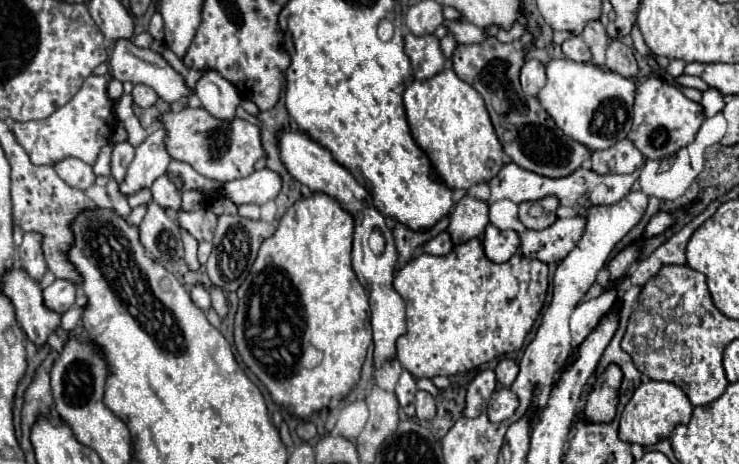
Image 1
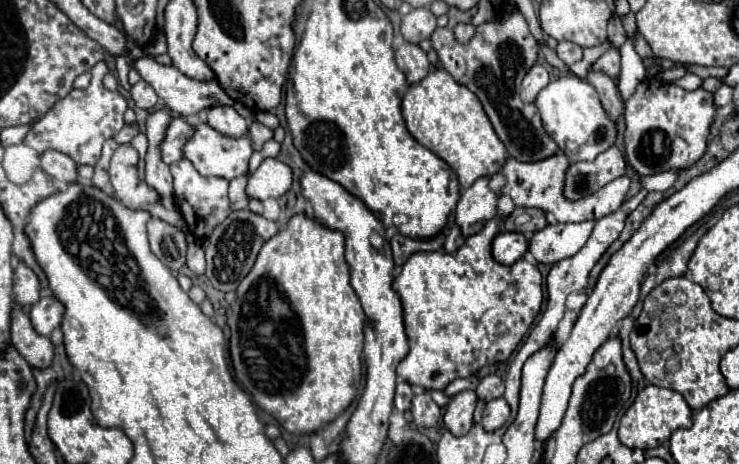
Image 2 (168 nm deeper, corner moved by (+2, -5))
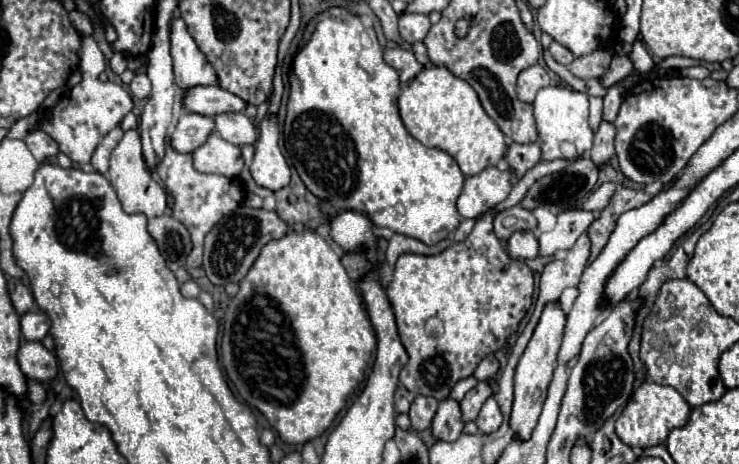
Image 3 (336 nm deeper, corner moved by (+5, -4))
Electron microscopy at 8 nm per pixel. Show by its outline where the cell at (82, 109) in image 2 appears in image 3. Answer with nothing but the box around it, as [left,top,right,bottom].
[40,36,134,168]

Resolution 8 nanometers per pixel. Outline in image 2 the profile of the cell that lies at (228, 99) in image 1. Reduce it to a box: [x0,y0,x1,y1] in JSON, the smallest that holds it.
[209,107,249,137]

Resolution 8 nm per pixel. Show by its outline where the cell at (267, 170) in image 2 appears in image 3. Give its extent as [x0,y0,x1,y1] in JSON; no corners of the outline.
[250,116,290,192]

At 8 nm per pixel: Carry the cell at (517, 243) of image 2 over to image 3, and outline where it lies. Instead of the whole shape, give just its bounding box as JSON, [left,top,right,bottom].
[506,232,538,258]

